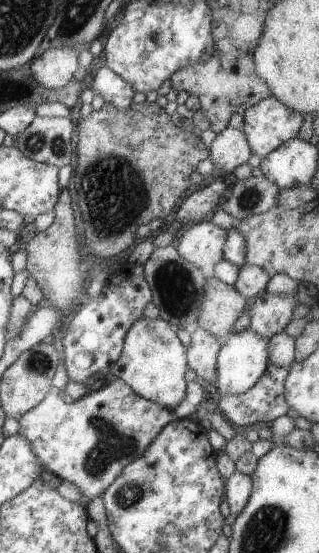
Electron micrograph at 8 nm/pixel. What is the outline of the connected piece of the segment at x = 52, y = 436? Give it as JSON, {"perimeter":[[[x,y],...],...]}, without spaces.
{"perimeter":[[[120,379],[104,382],[104,386],[98,390],[88,391],[69,404],[62,401],[60,395],[47,394],[38,404],[34,405],[32,410],[25,412],[24,416],[20,416],[17,420],[19,423],[17,432],[20,436],[24,436],[26,442],[30,444],[30,448],[43,470],[58,476],[62,481],[74,484],[80,489],[82,496],[86,500],[90,500],[94,496],[101,496],[104,488],[116,478],[117,474],[120,474],[120,470],[144,452],[144,448],[152,442],[152,438],[156,436],[156,432],[160,432],[160,428],[169,421],[184,422],[189,414],[196,410],[205,394],[204,388],[196,382],[190,381],[186,384],[186,392],[185,398],[180,400],[180,404],[173,410],[162,408],[160,404],[154,404],[154,402],[138,396]]]}

